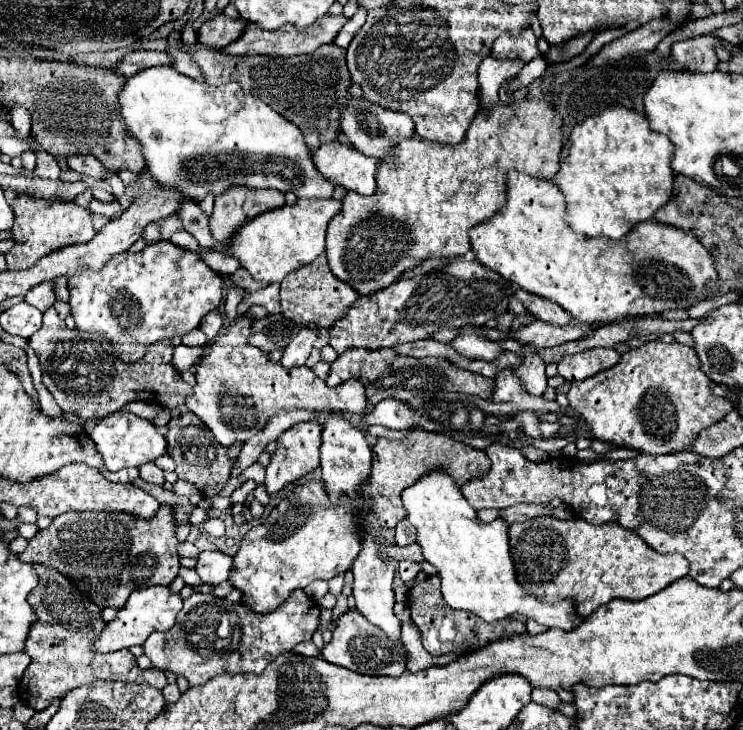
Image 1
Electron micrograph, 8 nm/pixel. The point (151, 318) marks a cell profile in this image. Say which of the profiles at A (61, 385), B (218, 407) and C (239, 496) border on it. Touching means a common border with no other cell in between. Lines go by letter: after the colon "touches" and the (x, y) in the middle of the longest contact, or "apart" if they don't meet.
A: touches (113, 346)
B: touches (224, 297)
C: apart

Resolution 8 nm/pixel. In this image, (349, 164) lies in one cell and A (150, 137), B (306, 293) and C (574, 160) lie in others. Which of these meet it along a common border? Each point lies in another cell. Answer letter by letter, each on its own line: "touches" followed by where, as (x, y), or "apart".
A: touches (320, 171)
B: apart
C: apart

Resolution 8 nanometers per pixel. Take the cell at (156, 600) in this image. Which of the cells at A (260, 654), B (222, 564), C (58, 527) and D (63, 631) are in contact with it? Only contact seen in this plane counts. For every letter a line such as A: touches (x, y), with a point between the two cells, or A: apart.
A: touches (165, 630)
B: apart
C: touches (142, 587)
D: touches (108, 651)

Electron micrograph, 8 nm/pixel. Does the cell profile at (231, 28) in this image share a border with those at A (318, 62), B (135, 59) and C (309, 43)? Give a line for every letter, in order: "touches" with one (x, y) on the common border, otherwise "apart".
A: touches (208, 45)
B: apart
C: touches (237, 38)

